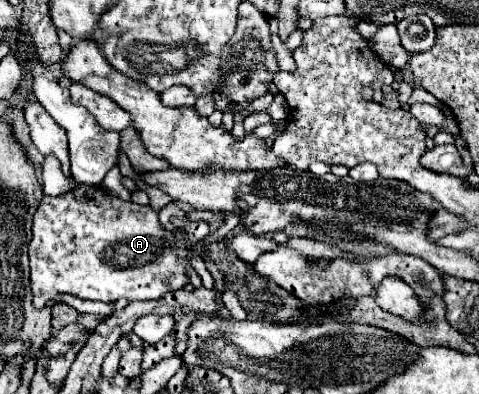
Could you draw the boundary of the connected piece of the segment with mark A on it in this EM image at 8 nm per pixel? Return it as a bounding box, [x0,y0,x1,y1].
[29,186,259,308]

